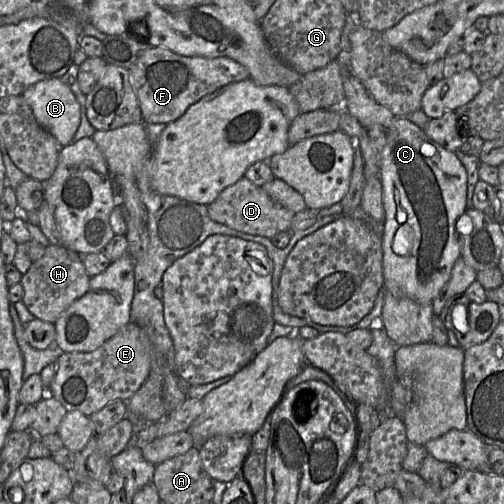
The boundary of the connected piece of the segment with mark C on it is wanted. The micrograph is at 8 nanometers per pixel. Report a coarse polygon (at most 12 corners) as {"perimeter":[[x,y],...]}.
{"perimeter":[[385,130],[384,290],[432,304],[461,257],[467,171]]}

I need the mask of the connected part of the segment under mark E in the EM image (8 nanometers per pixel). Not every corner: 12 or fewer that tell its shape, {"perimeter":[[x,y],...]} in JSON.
{"perimeter":[[130,321],[95,351],[62,353],[47,394],[90,417],[152,370]]}

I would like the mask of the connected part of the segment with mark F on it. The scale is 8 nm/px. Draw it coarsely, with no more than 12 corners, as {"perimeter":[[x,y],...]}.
{"perimeter":[[150,47],[128,69],[142,122],[169,124],[249,78],[227,57]]}

